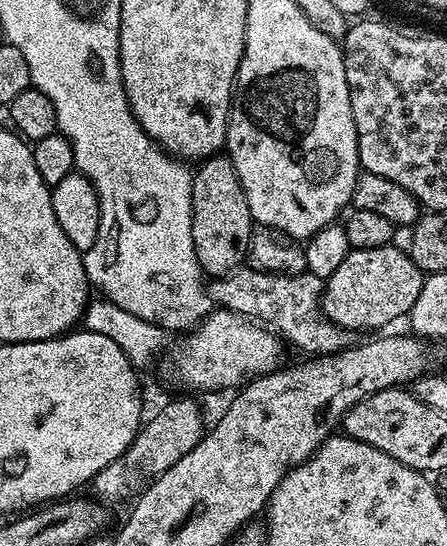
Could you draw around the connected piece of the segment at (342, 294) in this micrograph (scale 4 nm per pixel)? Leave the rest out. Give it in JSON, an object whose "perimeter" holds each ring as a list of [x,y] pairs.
{"perimeter":[[[393,243],[375,248],[356,248],[340,262],[336,274],[324,281],[322,312],[333,324],[347,330],[382,328],[405,317],[420,298],[424,273],[412,262],[409,251],[394,248]]]}

